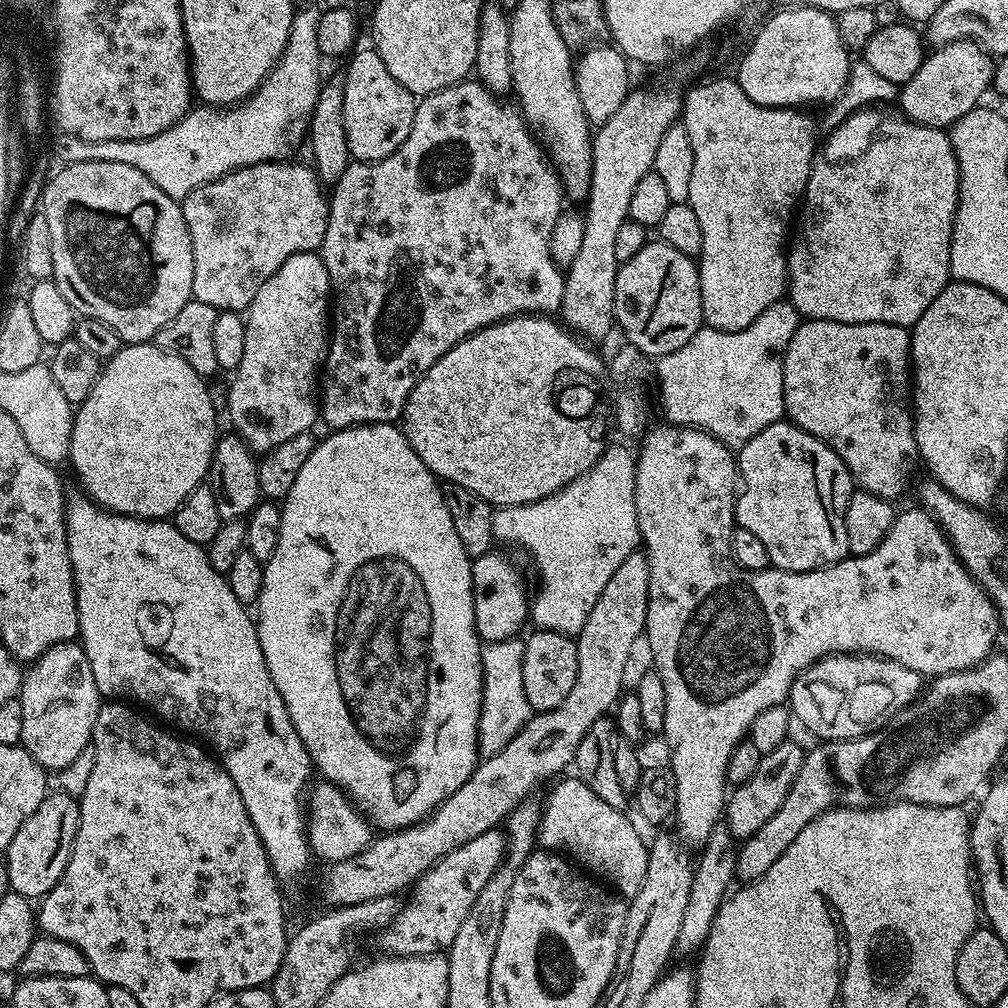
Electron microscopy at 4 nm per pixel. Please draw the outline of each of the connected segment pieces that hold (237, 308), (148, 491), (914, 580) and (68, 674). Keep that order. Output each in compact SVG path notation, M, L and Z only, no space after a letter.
M269 162L267 164L255 164L245 168L236 168L233 172L228 172L222 178L211 180L208 184L198 186L189 196L184 197L182 207L186 226L190 230L190 242L194 250L194 286L192 287L192 299L198 302L206 302L206 306L214 306L217 312L238 312L243 313L251 303L254 296L258 293L259 287L291 255L302 254L303 252L316 252L326 238L326 222L328 221L328 202L325 185L321 184L316 176L315 168L304 164L288 164L292 162Z
M129 344L106 360L100 369L100 377L94 382L94 390L86 394L86 398L75 409L72 418L72 433L70 434L70 450L68 460L80 479L79 487L85 496L95 500L102 508L117 512L123 516L137 516L143 520L162 520L171 517L186 502L188 495L208 479L208 471L212 465L212 455L216 449L218 431L216 432L216 408L212 405L212 396L208 393L205 377L198 375L187 362L182 362L176 352L167 352L155 344Z
M660 422L657 428L652 428L644 436L644 441L640 444L640 452L635 453L636 458L636 513L638 514L638 530L640 531L640 539L642 541L642 551L648 558L648 569L650 570L650 590L648 591L648 613L646 614L646 622L644 623L644 631L646 633L646 644L648 640L648 648L652 651L652 660L654 663L654 670L661 676L662 684L665 687L666 694L666 712L664 729L662 737L668 743L668 756L670 767L674 774L674 782L678 782L678 802L676 803L676 815L674 817L675 835L679 837L685 845L703 846L710 838L710 834L716 829L717 824L721 823L724 815L724 806L726 803L726 793L729 791L730 785L728 783L728 763L730 762L730 754L740 745L741 740L747 737L748 731L752 729L752 723L758 714L762 714L764 710L770 710L774 706L784 704L788 699L788 691L792 689L794 678L802 670L806 670L814 662L821 660L823 656L830 656L833 654L867 654L869 656L884 656L888 660L898 662L902 666L906 666L910 670L914 670L921 678L935 678L938 676L945 676L951 672L958 670L966 670L973 668L975 664L980 664L987 660L989 656L993 655L996 644L996 635L1002 631L1000 623L1000 615L996 612L994 602L984 592L984 587L978 583L972 575L964 569L964 564L956 556L955 550L952 549L952 544L949 542L947 536L940 528L940 523L919 506L908 508L905 512L897 511L895 513L890 530L886 534L886 538L882 538L882 542L878 542L878 546L874 550L870 550L870 554L862 554L861 556L853 556L851 554L844 557L837 564L827 564L825 568L815 568L809 572L783 572L780 568L773 568L771 566L764 568L761 572L751 572L745 568L740 568L736 565L736 559L732 556L732 530L737 527L736 523L736 493L738 491L738 460L734 455L733 449L729 448L727 444L722 443L718 438L714 438L708 432L703 432L701 428L681 428L679 424L670 424L667 422Z
M79 643L56 644L46 650L38 659L31 661L32 668L23 673L20 681L18 699L22 706L22 738L20 744L46 770L55 770L70 766L82 750L90 747L94 718L98 714L102 697L94 682L94 670L90 670L90 662L86 658L83 647Z

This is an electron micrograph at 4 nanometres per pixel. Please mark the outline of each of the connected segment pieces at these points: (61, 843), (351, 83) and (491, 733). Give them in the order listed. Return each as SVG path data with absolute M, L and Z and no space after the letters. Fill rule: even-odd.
M49 791L38 810L18 826L18 834L14 834L6 850L9 889L29 898L43 898L56 885L58 878L62 878L62 870L66 870L66 862L70 862L79 821L77 797Z
M367 46L351 53L347 61L348 69L342 72L346 86L346 102L344 103L344 121L346 122L346 142L348 154L353 161L371 162L384 160L402 142L406 142L406 134L410 134L410 126L414 126L414 114L418 103L390 70L386 70L386 62L377 54L375 47Z
M513 638L484 644L480 649L482 654L482 670L484 671L484 681L482 682L482 702L480 703L480 721L478 722L478 746L481 757L493 756L506 746L526 726L526 722L534 715L530 702L526 702L526 685L522 683L522 662L524 661L524 640Z

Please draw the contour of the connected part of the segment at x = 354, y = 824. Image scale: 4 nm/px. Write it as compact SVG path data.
M320 782L306 796L306 827L308 846L317 861L337 864L346 858L354 858L366 850L374 839L374 829L363 812L352 803L348 795L337 784Z

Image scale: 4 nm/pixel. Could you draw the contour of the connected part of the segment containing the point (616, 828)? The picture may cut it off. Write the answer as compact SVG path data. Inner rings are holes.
M579 778L564 779L557 779L551 785L552 793L548 801L543 801L539 847L563 854L577 865L580 863L582 867L589 868L596 875L593 877L611 886L621 897L636 896L638 890L642 890L642 878L646 878L648 869L646 840L640 837L639 830L632 825L627 811L602 802L602 798L598 798L598 794L594 794L594 790L590 790L590 786L586 786Z

